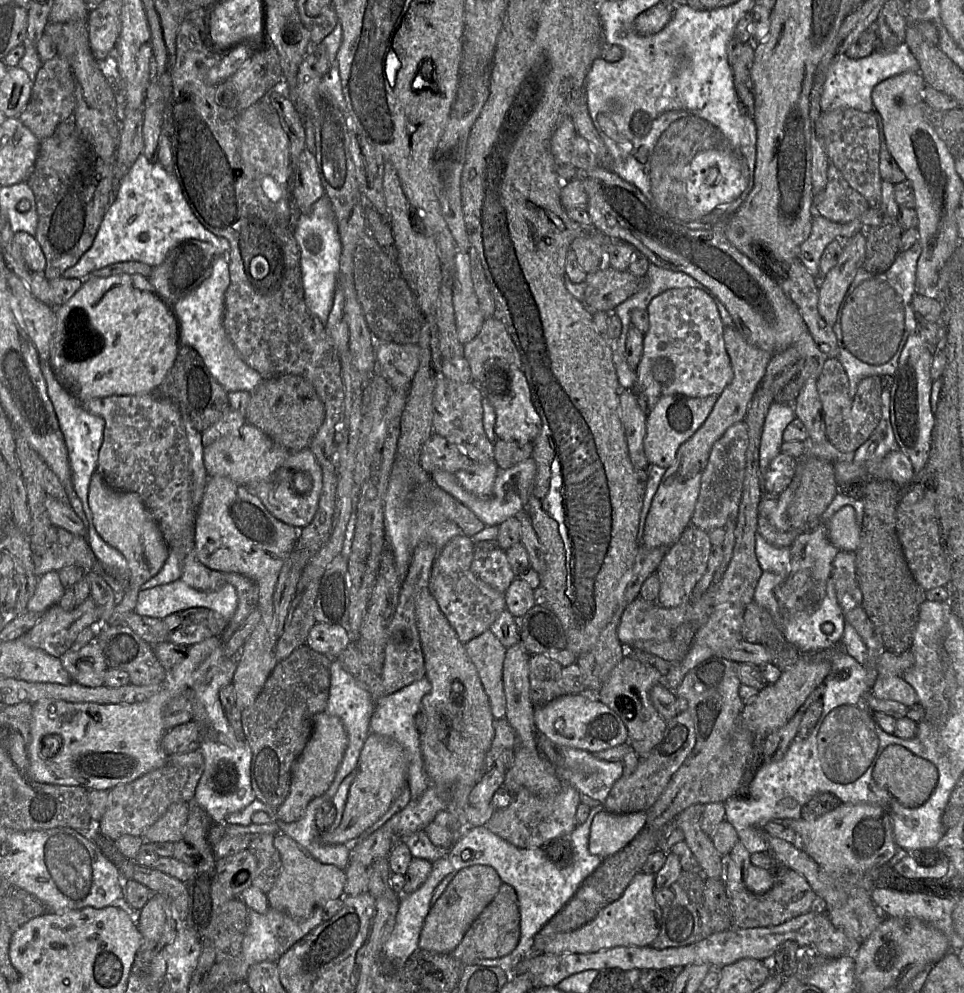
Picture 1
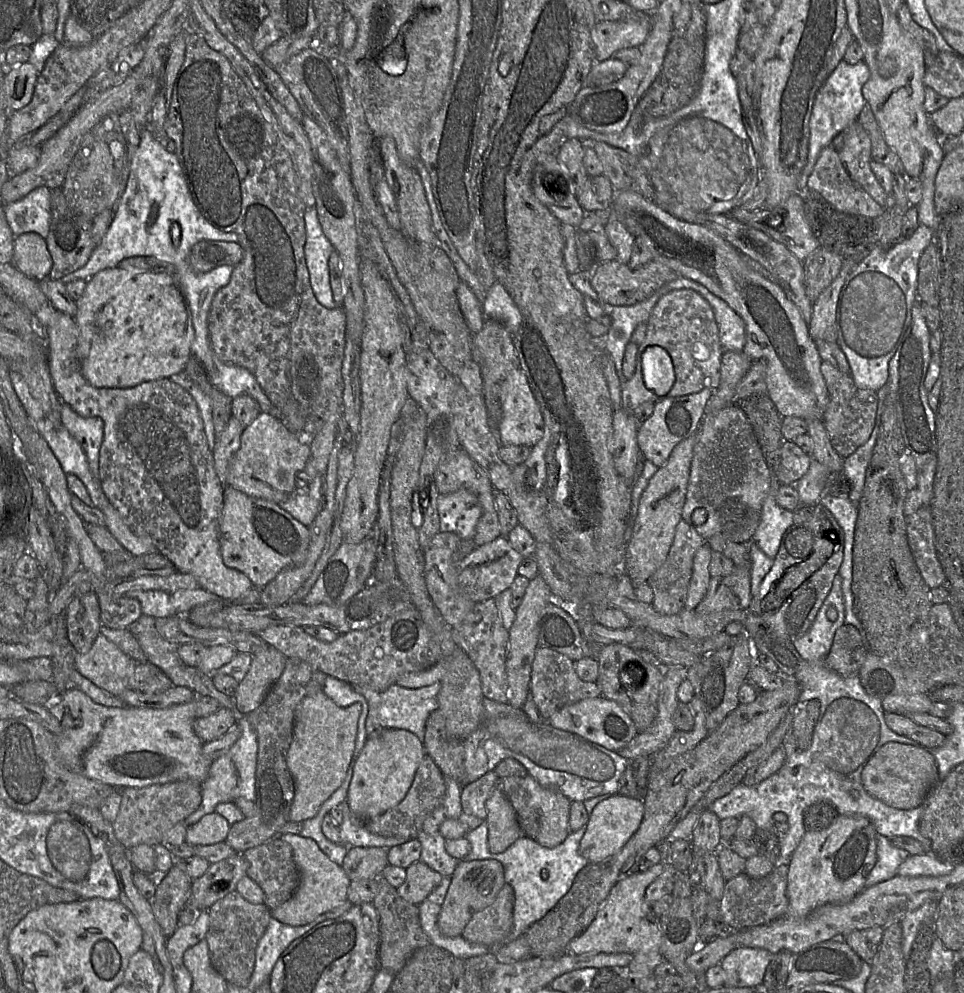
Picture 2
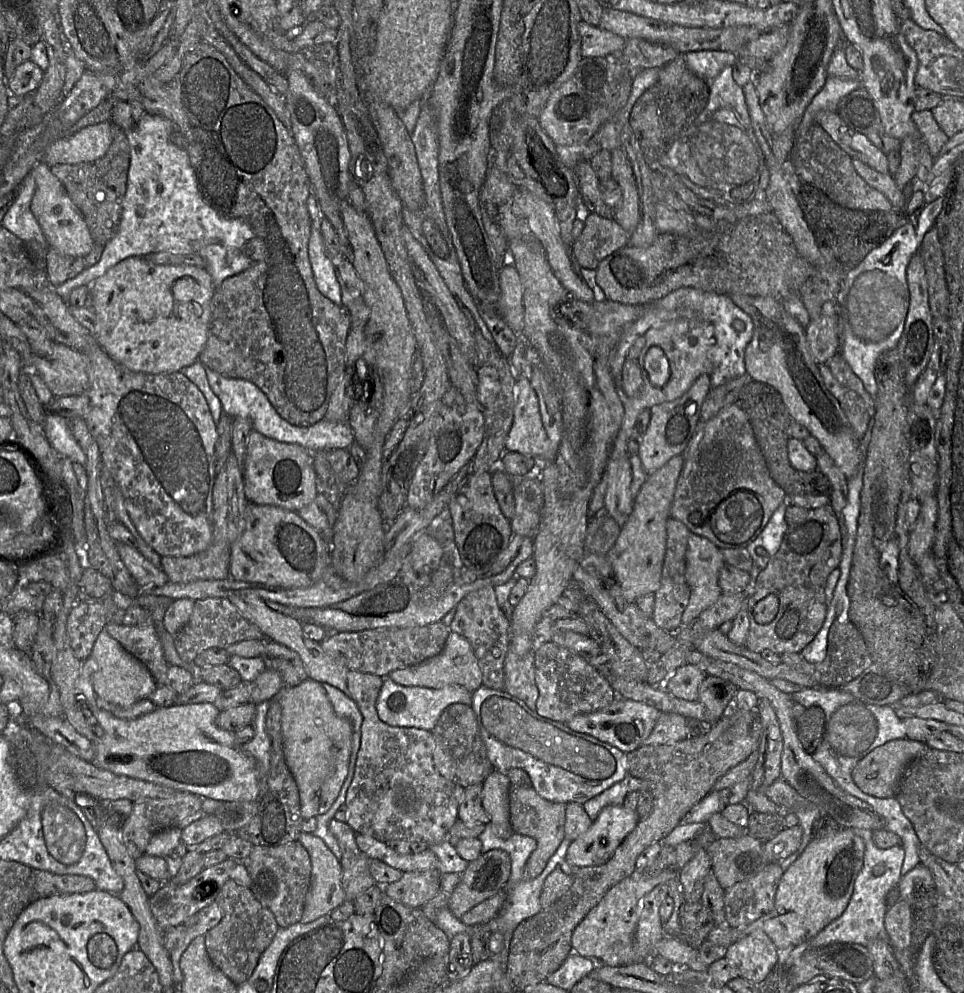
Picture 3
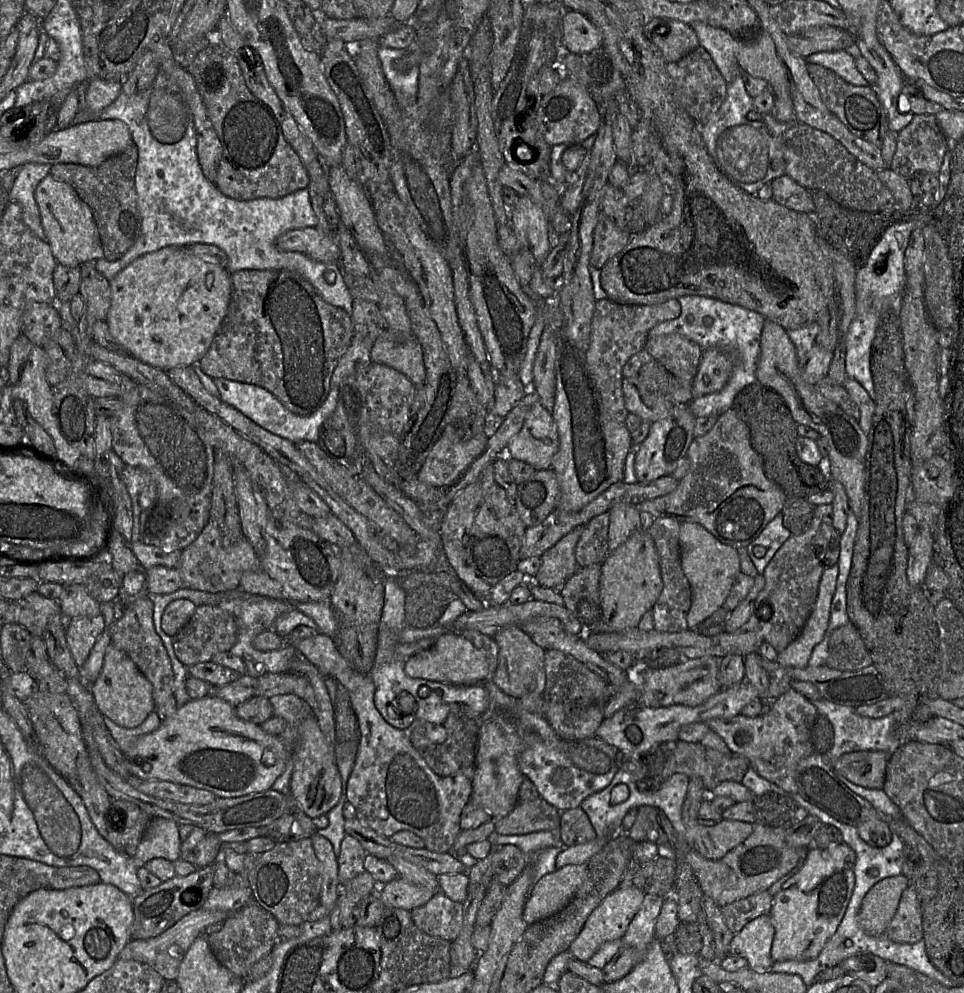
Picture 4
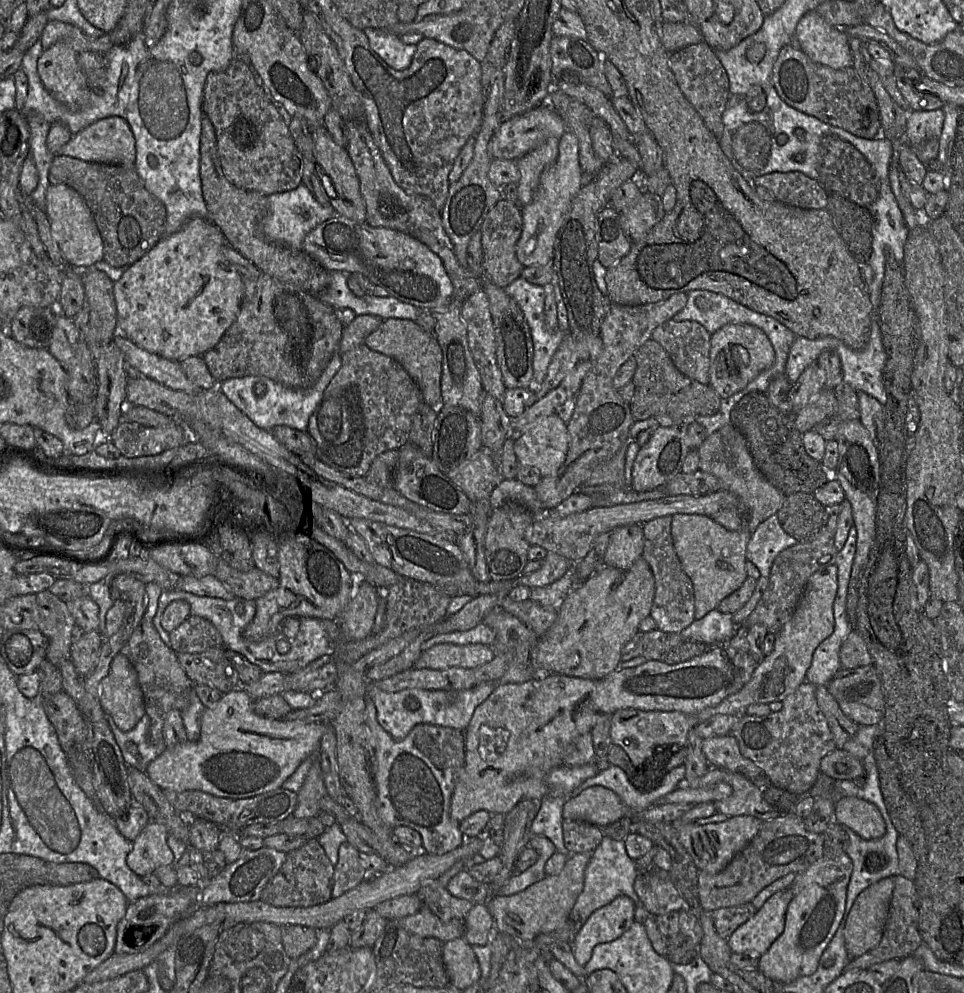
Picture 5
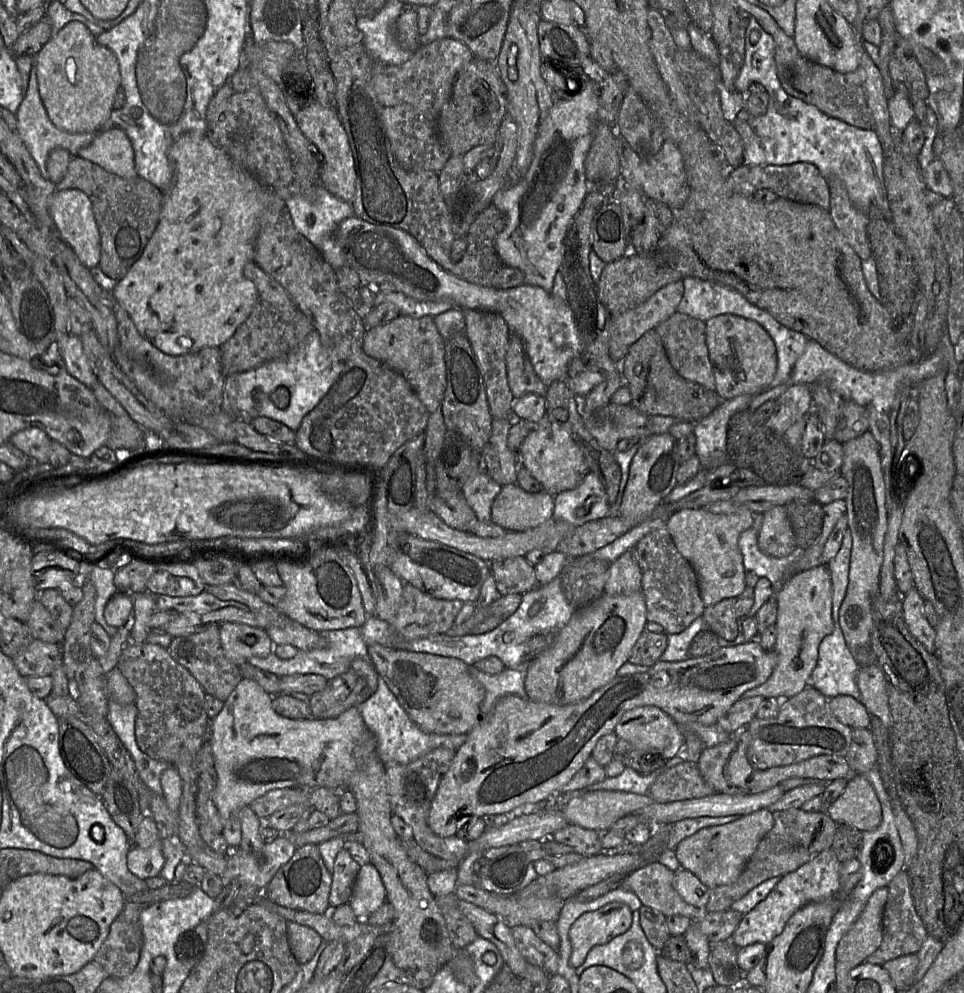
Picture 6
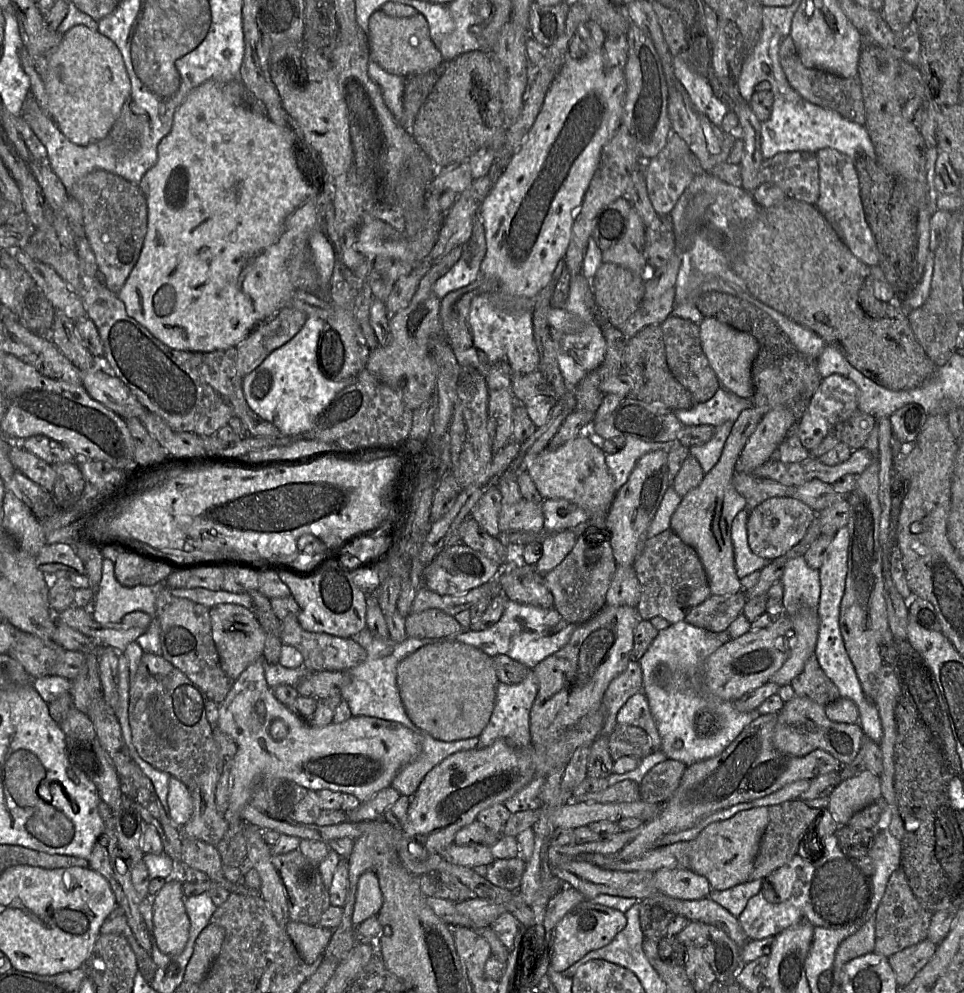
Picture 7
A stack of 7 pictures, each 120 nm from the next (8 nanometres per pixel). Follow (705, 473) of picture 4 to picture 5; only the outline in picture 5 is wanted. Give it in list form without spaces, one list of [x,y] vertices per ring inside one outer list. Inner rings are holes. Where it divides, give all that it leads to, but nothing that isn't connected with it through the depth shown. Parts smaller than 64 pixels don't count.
[[[731,423],[708,435],[697,451],[698,469],[715,475],[722,483],[721,490],[729,490],[739,499],[733,507],[710,516],[718,524],[730,531],[753,532],[761,522],[777,513],[785,495],[763,476],[753,460],[744,435]]]

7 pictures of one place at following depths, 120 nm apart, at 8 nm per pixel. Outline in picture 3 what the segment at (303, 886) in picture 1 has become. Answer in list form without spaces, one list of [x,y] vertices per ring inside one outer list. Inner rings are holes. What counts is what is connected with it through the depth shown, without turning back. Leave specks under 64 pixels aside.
[[[301,832],[298,841],[307,850],[311,860],[311,882],[307,892],[303,914],[300,923],[307,924],[324,915],[330,914],[344,900],[345,893],[342,887],[343,868],[341,862],[336,858],[325,842],[313,833]]]

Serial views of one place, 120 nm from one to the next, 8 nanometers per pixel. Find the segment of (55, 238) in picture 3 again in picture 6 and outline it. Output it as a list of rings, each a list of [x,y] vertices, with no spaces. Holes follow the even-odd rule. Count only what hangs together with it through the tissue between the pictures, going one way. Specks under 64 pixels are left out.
[[[78,189],[55,190],[49,212],[59,236],[70,246],[79,261],[88,269],[97,266],[100,259],[100,235],[87,195]]]

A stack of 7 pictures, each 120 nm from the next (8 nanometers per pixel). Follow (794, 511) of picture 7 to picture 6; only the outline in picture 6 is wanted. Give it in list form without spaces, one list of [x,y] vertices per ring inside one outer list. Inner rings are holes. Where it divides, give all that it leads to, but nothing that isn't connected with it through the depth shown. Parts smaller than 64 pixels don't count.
[[[777,505],[763,514],[758,530],[758,547],[766,555],[781,558],[797,547],[794,533],[784,505]]]

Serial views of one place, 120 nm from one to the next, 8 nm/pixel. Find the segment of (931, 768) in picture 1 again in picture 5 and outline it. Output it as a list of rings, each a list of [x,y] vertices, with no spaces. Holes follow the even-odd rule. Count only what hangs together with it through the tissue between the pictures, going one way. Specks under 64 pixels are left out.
[[[837,748],[821,760],[819,771],[835,780],[852,780],[865,775],[864,766],[859,759]]]

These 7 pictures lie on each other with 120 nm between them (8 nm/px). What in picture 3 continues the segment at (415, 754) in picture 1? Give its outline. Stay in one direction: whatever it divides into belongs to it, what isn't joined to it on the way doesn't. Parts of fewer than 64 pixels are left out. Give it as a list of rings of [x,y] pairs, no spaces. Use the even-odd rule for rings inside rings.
[[[389,676],[384,679],[378,699],[377,713],[379,718],[390,726],[414,727],[431,731],[437,724],[442,712],[451,704],[472,704],[472,692],[467,689],[447,685],[442,688],[403,686],[394,682]]]

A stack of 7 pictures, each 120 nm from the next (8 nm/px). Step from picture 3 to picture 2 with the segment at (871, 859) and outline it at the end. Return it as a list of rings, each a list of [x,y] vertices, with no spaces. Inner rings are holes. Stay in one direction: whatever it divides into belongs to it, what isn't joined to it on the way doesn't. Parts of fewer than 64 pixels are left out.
[[[877,834],[876,862],[866,878],[864,889],[896,876],[900,864],[909,855],[906,850],[891,845],[885,836]]]

